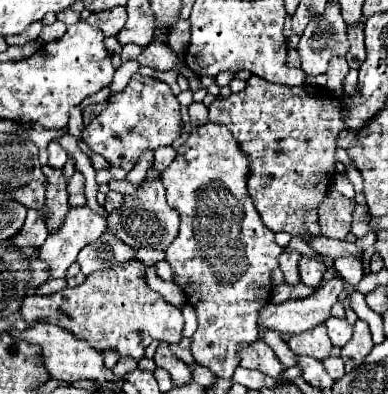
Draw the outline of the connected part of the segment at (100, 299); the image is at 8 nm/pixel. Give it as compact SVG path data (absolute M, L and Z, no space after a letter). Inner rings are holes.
M133 260L127 266L123 264L117 268L99 270L89 274L81 286L65 288L51 296L27 296L19 312L27 326L33 326L39 322L39 318L43 318L49 324L67 328L101 352L115 348L121 356L141 360L145 348L153 340L177 344L183 338L183 314L147 286L145 278L141 276L143 270L145 266L139 260Z

